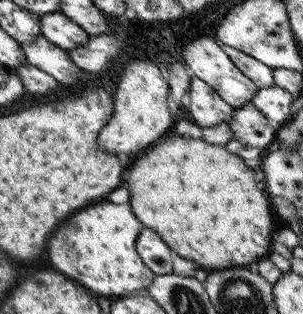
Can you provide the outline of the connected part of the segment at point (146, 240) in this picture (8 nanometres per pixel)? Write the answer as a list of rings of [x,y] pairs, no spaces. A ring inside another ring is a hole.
[[[143,228],[135,240],[135,250],[141,262],[155,275],[172,272],[173,252],[159,240],[159,236],[147,228]]]

